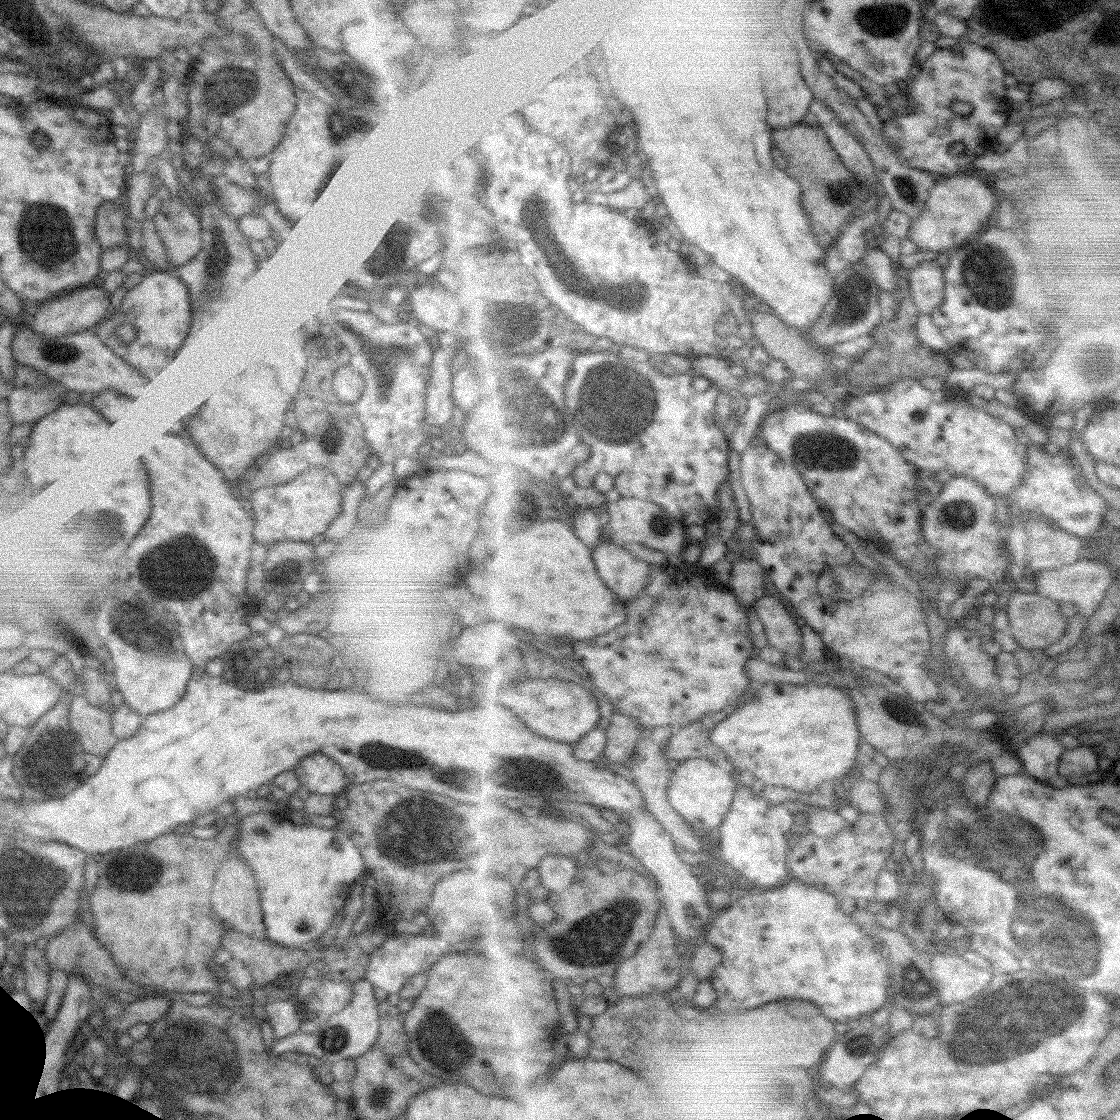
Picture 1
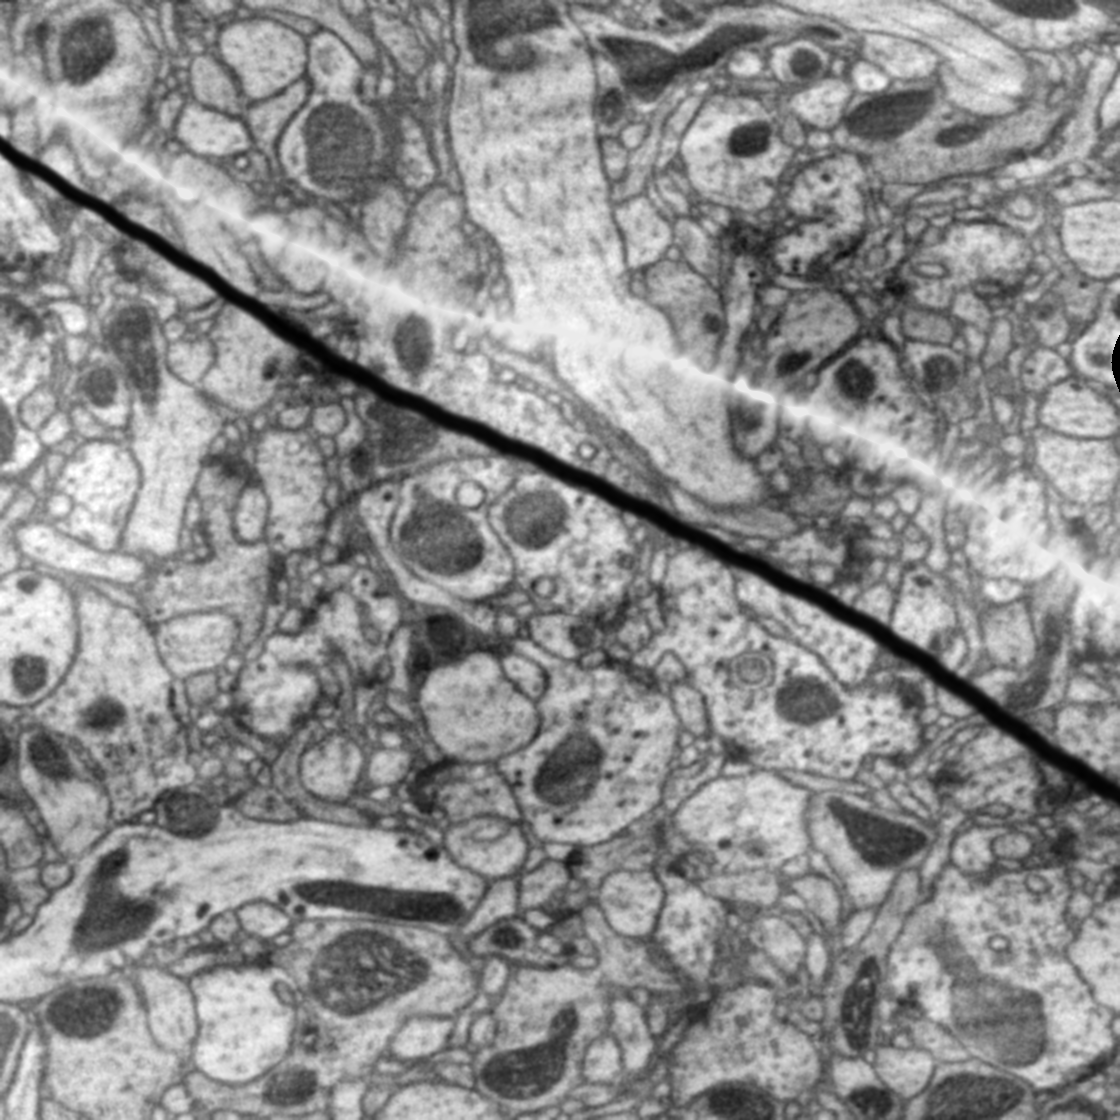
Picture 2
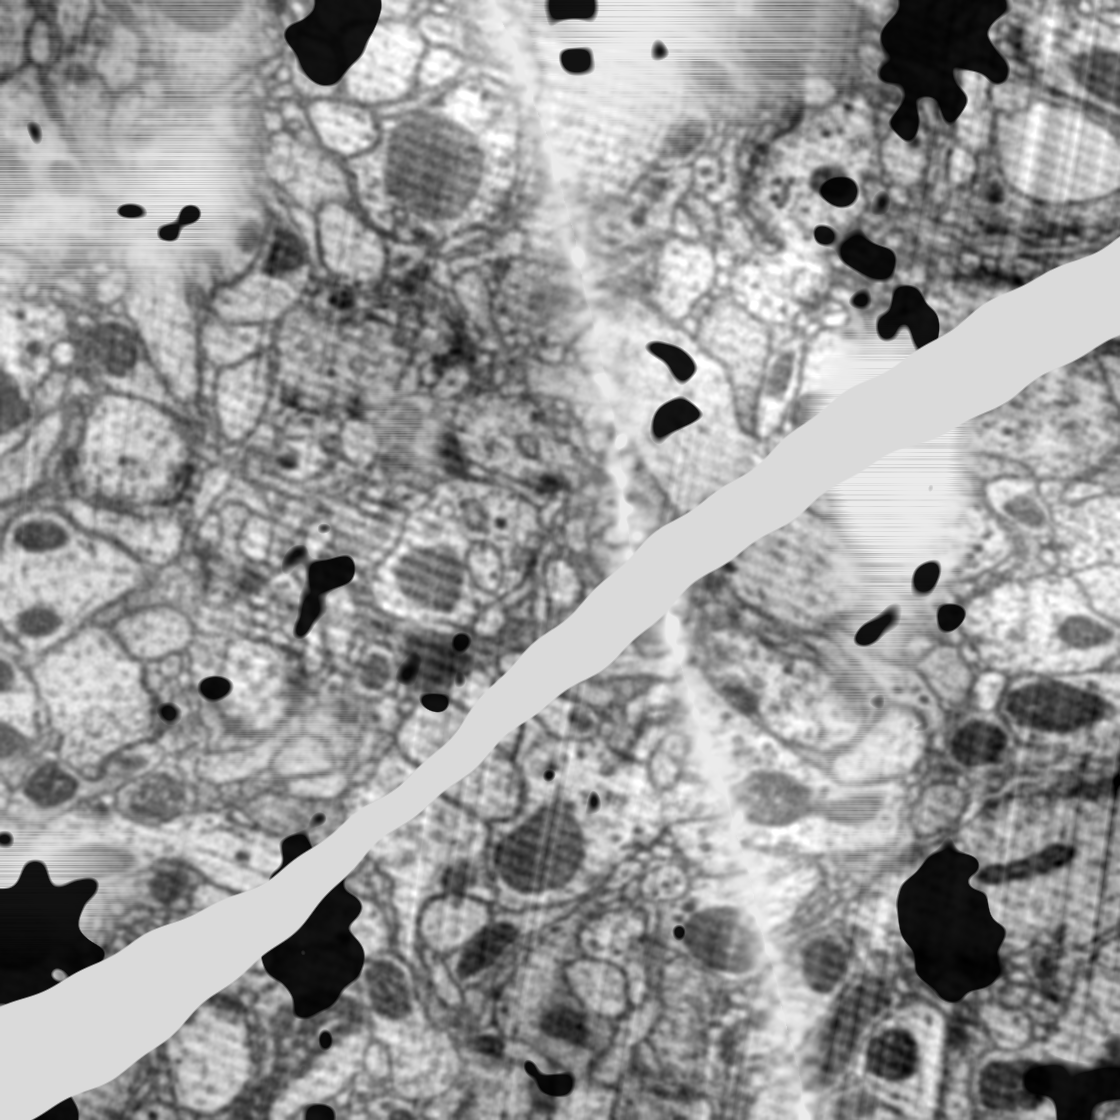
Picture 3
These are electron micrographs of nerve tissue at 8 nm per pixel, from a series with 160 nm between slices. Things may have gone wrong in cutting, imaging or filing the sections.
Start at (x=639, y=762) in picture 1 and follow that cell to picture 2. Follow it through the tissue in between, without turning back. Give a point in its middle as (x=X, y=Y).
(x=548, y=1018)

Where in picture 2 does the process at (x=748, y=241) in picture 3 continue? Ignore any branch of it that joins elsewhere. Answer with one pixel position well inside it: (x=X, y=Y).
(x=703, y=252)

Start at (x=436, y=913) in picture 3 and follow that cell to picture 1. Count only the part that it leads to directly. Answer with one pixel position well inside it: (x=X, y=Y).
(x=556, y=708)

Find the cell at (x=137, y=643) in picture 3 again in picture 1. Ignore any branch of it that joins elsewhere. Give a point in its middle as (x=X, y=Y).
(x=302, y=510)

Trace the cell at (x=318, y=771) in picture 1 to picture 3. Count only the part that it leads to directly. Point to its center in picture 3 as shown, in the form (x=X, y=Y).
(x=206, y=898)

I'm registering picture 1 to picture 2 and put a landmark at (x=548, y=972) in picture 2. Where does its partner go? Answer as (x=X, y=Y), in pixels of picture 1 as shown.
(x=612, y=852)

